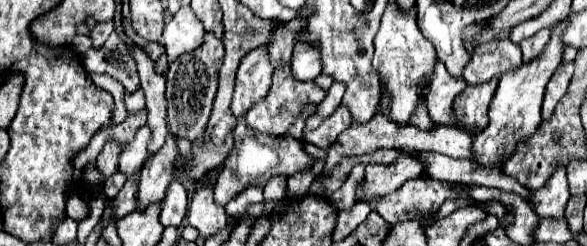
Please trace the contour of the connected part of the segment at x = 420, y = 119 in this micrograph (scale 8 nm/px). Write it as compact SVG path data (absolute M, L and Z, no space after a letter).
M424 99L420 101L420 105L416 107L416 111L412 113L412 117L408 119L408 123L406 123L406 125L412 125L412 127L422 129L422 131L432 131L432 129L436 129L436 127L438 127L438 123L434 123L434 121L430 119Z

